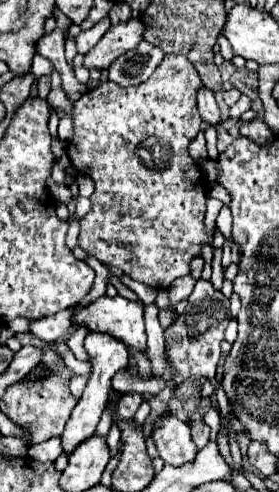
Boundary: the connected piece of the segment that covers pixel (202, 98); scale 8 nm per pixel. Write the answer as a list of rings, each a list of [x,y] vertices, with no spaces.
[[[201,88],[199,94],[197,94],[197,102],[199,102],[199,112],[201,112],[201,118],[209,124],[219,124],[221,122],[221,112],[217,108],[217,102],[215,102],[215,96],[209,88]]]

